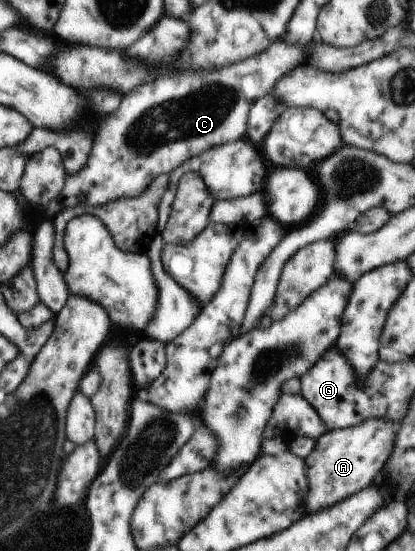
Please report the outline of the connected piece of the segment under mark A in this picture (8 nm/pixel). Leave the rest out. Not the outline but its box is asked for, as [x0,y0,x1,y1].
[303,418,396,513]

